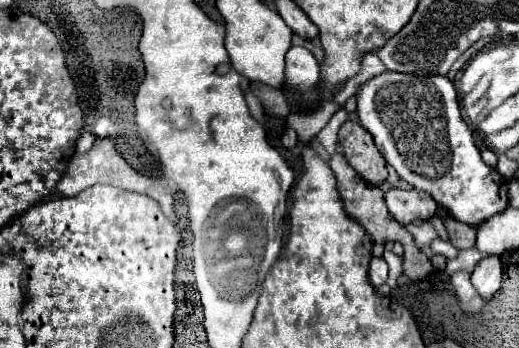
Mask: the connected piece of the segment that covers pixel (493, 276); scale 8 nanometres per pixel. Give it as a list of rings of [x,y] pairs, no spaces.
[[[491,255],[491,257],[485,257],[477,263],[477,267],[471,275],[471,283],[477,289],[477,293],[487,301],[499,291],[501,275],[503,275],[503,271],[501,271],[499,257]]]

